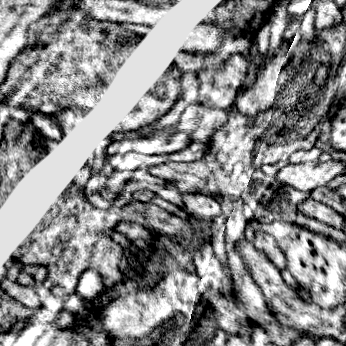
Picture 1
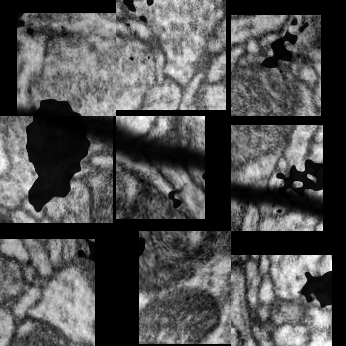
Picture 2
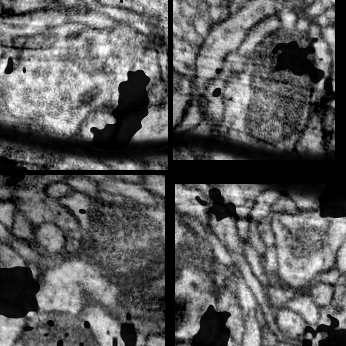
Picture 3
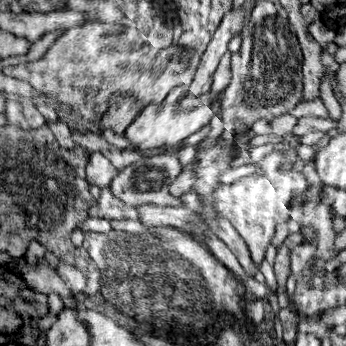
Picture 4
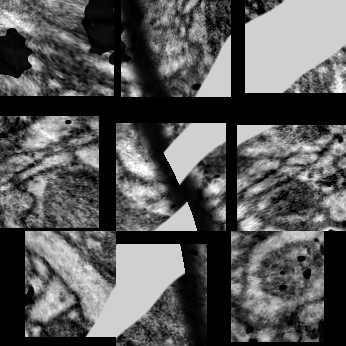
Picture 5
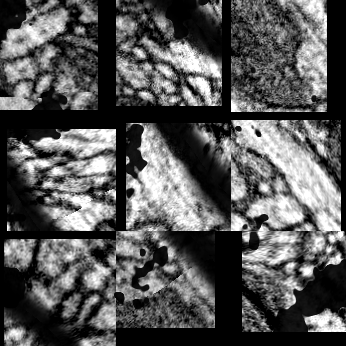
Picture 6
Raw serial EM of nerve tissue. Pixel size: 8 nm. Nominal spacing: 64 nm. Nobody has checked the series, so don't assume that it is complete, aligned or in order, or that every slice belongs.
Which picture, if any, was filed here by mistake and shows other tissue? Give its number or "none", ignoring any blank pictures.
none

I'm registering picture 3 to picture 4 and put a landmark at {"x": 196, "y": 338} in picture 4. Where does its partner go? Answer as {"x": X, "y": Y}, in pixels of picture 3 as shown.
{"x": 151, "y": 290}

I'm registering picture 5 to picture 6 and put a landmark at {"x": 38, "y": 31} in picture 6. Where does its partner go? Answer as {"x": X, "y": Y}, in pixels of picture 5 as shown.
{"x": 28, "y": 138}

